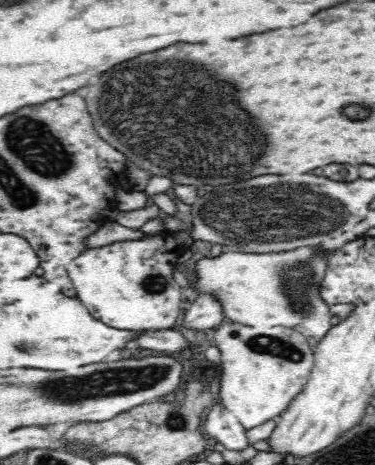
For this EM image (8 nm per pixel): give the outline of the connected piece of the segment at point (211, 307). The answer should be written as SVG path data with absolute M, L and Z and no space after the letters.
M200 295L184 313L184 321L180 323L180 329L206 331L220 326L223 318L220 304L209 295Z

